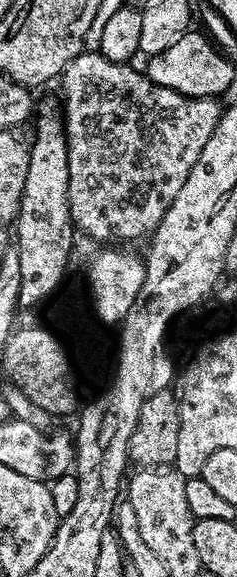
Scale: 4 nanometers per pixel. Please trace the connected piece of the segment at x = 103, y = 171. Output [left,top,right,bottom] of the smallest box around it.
[61,52,221,238]

